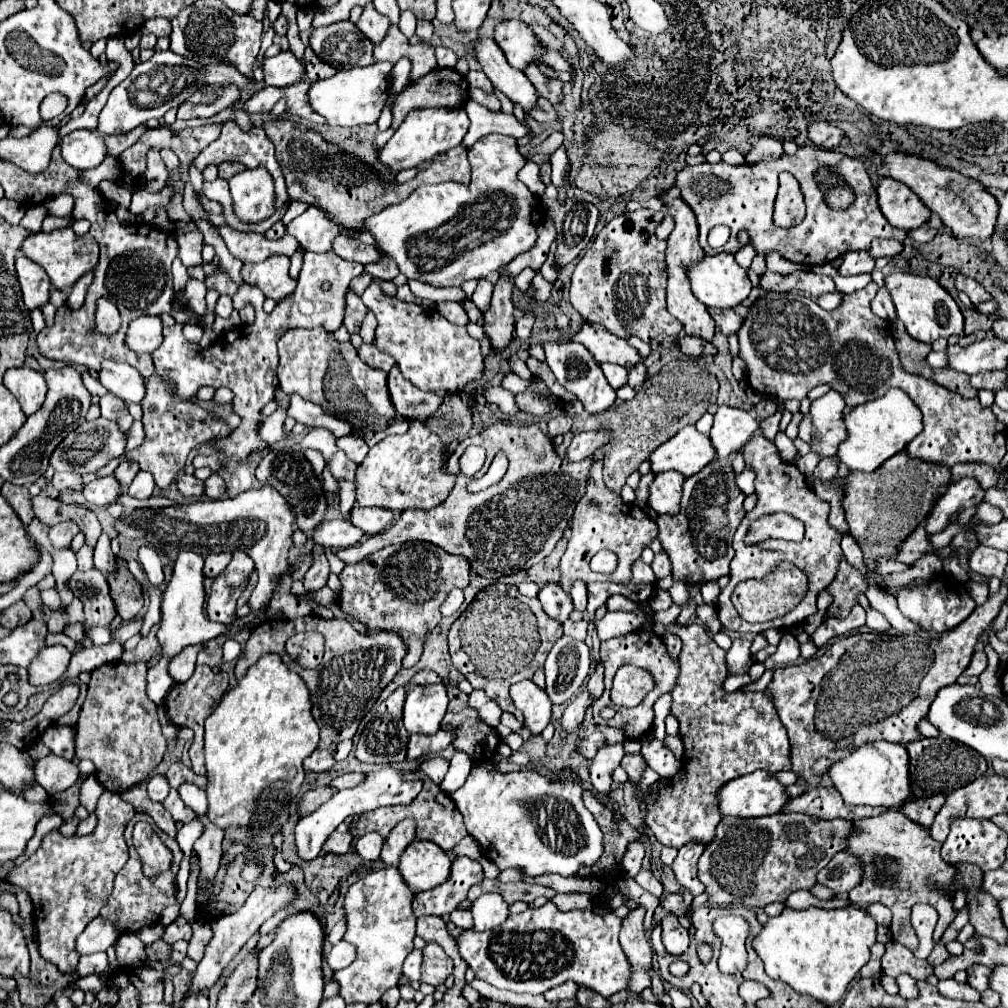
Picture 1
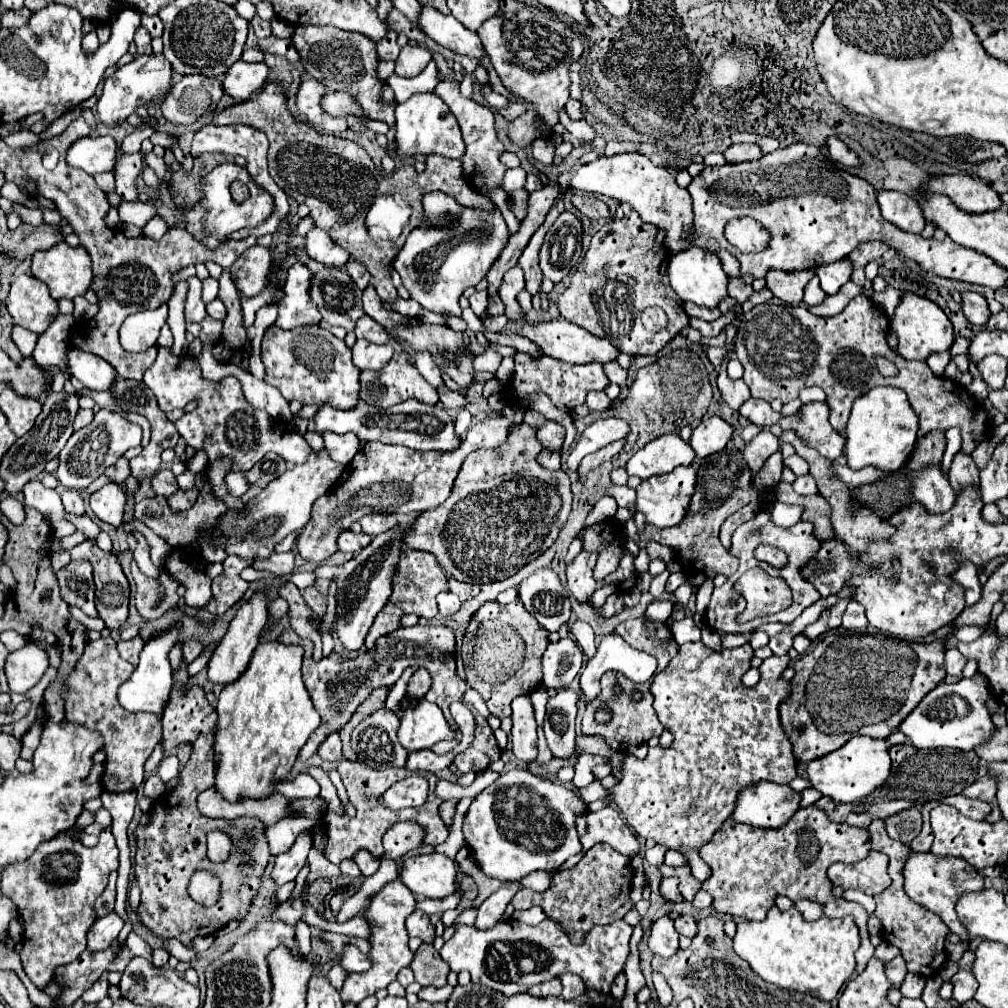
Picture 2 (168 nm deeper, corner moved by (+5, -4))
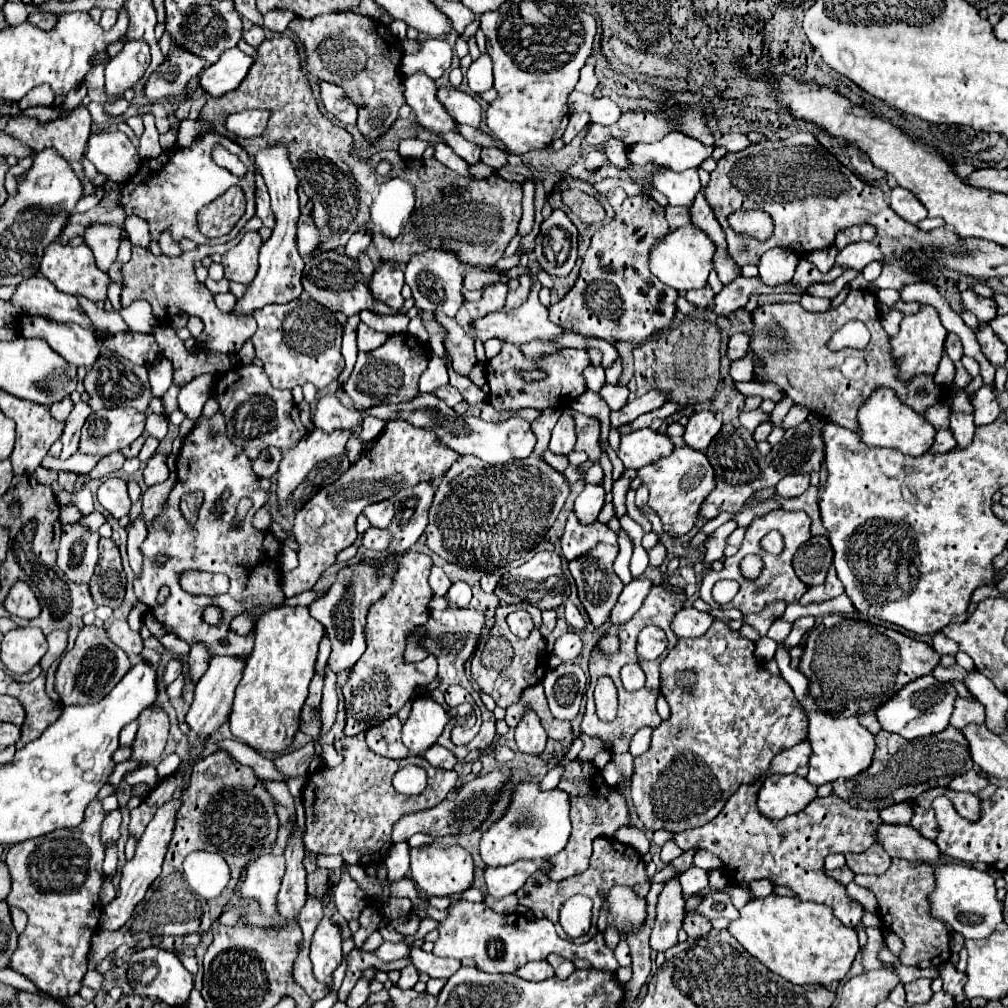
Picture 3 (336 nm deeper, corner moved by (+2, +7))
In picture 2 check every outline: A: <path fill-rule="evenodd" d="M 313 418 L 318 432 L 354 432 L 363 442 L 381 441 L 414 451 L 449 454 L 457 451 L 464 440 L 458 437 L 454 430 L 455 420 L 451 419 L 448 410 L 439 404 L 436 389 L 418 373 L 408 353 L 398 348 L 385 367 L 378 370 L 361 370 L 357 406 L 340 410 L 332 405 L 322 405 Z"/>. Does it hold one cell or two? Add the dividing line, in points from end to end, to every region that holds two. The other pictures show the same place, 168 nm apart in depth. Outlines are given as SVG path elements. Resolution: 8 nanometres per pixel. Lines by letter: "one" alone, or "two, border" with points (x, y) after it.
A: two, border (359, 400), (382, 408), (411, 397), (427, 404), (438, 404)

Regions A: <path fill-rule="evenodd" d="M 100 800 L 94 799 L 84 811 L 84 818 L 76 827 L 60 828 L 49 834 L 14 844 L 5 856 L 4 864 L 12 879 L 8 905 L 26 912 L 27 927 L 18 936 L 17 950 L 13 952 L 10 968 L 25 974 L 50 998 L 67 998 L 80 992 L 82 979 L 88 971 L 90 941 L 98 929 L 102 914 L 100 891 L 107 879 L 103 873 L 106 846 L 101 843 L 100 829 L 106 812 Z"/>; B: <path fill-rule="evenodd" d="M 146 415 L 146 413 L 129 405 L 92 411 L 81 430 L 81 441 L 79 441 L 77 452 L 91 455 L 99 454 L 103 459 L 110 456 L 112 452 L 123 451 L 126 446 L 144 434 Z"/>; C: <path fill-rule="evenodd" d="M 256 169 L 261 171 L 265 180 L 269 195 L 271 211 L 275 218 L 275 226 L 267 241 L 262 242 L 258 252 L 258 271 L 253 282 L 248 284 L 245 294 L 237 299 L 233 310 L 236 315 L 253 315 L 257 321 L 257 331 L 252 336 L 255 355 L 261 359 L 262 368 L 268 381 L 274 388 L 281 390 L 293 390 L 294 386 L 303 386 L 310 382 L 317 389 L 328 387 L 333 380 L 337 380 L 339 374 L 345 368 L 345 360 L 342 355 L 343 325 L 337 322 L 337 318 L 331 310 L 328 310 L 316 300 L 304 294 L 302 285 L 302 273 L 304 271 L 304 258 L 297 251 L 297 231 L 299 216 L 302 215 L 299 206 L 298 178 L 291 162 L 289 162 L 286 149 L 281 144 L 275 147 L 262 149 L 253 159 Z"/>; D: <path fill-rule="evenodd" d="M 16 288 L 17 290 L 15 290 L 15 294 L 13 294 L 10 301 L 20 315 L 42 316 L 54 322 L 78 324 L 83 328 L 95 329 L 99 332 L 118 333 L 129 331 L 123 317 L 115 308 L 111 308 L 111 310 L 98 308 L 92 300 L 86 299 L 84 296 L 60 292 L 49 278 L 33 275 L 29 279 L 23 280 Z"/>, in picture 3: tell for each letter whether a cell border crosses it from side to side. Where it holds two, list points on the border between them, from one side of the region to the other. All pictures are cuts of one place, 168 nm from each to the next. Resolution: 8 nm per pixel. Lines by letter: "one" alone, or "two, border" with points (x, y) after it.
A: one
B: one
C: two, border (303, 294), (285, 303), (271, 303), (259, 307), (252, 314)
D: two, border (76, 295), (76, 302), (95, 328)

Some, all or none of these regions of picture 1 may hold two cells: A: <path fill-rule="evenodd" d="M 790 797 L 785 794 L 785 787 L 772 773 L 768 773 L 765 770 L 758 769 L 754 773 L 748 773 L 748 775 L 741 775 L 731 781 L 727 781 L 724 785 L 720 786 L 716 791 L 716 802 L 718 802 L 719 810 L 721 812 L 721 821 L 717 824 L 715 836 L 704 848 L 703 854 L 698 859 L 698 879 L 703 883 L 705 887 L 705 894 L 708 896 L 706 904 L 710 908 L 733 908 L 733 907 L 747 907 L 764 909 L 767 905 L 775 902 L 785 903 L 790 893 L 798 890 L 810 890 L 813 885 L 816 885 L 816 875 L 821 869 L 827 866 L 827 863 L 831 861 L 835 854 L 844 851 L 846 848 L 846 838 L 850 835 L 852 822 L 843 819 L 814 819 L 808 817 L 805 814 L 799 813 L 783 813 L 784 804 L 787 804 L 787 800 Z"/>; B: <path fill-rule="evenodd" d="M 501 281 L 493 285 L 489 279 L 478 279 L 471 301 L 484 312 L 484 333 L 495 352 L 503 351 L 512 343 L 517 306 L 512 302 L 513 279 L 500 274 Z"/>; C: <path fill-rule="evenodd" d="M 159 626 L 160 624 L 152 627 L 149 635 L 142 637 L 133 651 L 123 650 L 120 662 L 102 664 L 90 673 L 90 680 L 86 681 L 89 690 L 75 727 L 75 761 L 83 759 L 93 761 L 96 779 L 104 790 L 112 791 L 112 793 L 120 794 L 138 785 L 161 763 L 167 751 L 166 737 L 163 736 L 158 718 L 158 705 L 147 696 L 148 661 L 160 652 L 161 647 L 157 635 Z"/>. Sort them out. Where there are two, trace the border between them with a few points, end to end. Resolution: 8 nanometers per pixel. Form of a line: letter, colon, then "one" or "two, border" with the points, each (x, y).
A: two, border (781, 812), (757, 817), (722, 816)
B: two, border (496, 285), (492, 293), (490, 305), (487, 310), (483, 311)
C: two, border (120, 662), (134, 663), (147, 662)

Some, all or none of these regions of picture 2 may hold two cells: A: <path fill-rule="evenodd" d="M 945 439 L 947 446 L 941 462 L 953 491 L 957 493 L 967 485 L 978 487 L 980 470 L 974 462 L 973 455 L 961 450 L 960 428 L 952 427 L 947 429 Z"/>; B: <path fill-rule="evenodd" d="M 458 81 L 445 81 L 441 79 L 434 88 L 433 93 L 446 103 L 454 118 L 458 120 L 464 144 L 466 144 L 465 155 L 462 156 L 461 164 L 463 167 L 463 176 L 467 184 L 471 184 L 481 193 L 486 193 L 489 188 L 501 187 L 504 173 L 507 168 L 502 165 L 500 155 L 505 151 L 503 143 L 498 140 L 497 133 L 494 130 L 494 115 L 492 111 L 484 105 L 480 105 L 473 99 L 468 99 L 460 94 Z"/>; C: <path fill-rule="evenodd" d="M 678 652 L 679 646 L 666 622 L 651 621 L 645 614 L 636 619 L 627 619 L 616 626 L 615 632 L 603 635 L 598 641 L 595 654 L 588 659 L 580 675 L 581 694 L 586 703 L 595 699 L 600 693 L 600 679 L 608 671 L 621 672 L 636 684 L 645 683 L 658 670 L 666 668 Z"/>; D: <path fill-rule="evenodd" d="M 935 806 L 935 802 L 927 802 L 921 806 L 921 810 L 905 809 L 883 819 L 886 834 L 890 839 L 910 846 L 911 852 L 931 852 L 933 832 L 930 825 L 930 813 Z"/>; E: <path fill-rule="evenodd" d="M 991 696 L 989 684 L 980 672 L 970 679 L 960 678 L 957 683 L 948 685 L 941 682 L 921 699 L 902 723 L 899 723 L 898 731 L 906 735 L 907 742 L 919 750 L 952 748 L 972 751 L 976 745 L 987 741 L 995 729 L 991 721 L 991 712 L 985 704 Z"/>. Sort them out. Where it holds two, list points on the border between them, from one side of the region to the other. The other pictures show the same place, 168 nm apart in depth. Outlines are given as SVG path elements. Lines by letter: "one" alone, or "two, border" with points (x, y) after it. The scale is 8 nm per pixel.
A: two, border (961, 450), (951, 459), (947, 474)
B: one
C: two, border (615, 632), (633, 648), (642, 650), (652, 656), (659, 669)
D: two, border (921, 810), (921, 828), (909, 845)
E: one

